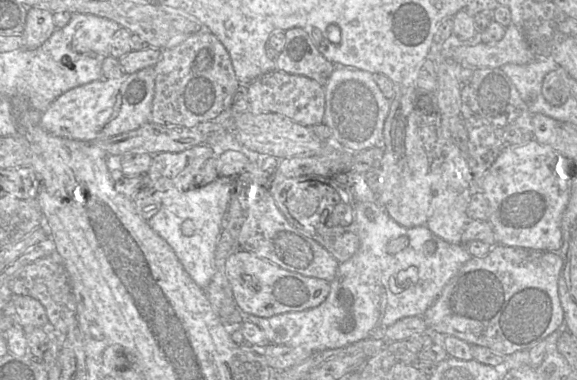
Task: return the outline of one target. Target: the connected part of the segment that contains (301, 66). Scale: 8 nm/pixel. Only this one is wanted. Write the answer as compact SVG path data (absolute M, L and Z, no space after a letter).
M294 27L286 30L284 34L285 45L275 60L276 69L289 74L305 76L325 86L336 66L321 54L304 29Z

